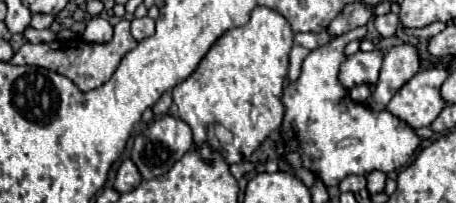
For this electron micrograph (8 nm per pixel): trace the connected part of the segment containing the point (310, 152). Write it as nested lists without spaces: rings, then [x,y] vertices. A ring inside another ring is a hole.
[[[355,28],[337,36],[329,44],[315,48],[301,66],[301,74],[295,82],[285,82],[281,102],[285,106],[281,138],[277,140],[277,154],[285,158],[289,152],[297,152],[303,160],[303,168],[323,180],[325,186],[337,186],[345,176],[369,174],[381,170],[385,174],[405,166],[417,146],[419,138],[411,126],[395,118],[387,110],[373,112],[371,108],[353,102],[349,91],[339,82],[339,66],[345,60],[343,48],[347,42],[363,38],[365,28]]]

